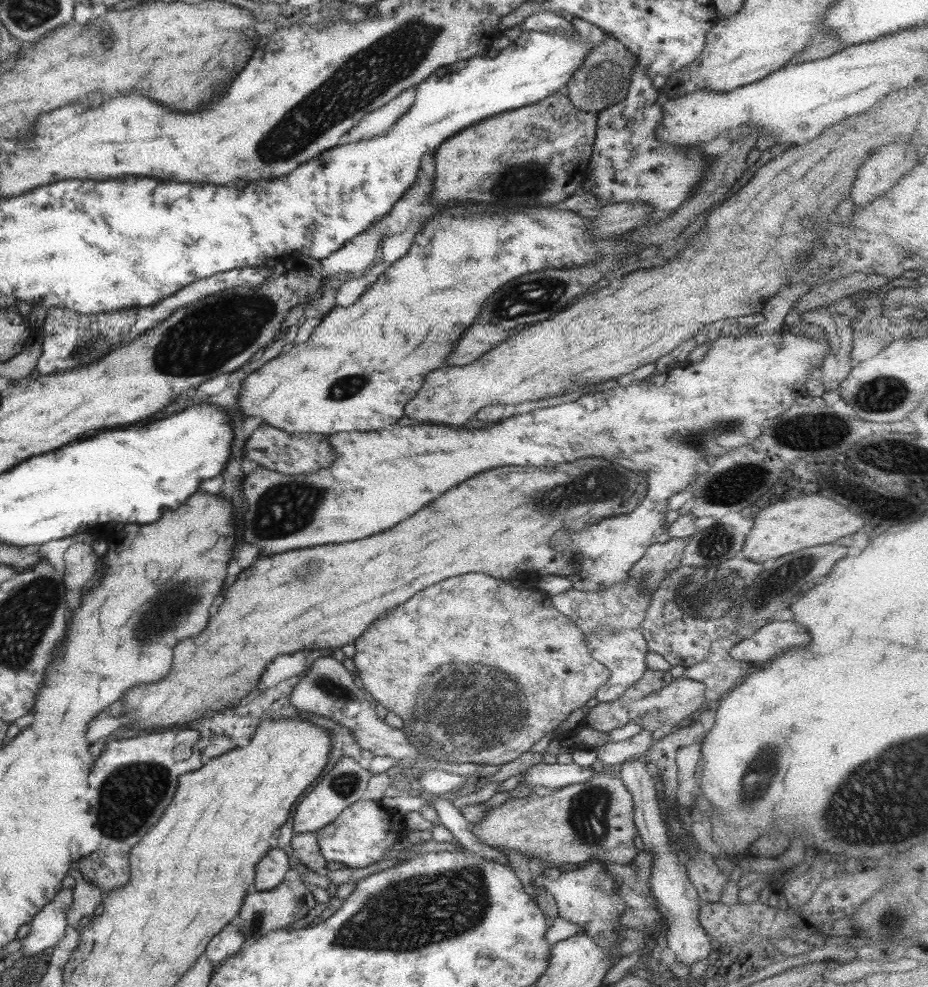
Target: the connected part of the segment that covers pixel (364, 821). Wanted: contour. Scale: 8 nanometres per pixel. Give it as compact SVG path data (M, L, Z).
M366 798L347 806L333 822L315 832L320 854L327 861L340 862L349 868L363 868L381 860L399 834L397 830L389 830L391 824L384 814L379 803Z

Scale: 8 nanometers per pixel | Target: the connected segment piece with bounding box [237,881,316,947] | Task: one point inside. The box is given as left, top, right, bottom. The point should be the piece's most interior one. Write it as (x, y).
(261, 911)

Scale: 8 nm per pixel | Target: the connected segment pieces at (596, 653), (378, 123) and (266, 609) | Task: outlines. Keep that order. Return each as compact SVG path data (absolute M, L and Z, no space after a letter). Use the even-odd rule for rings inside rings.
M639 628L613 631L613 633L601 631L601 633L597 634L585 635L585 648L587 648L587 652L589 652L589 656L591 656L593 660L602 664L610 672L605 684L599 686L597 693L595 693L595 700L597 700L598 703L611 702L619 698L619 696L625 692L625 689L635 684L647 669L644 660L648 650Z
M407 86L403 92L395 95L393 100L389 100L381 108L369 112L367 116L359 118L354 126L339 138L337 145L371 138L373 135L381 135L381 133L390 130L395 121L411 107L413 101L415 101L415 86Z
M581 458L579 466L565 462L549 468L549 472L547 468L535 466L501 466L489 472L479 472L477 476L457 484L455 488L435 498L435 502L423 506L411 518L375 536L361 538L357 542L313 546L305 550L275 554L269 558L257 558L251 563L251 570L247 568L237 574L235 584L225 590L223 604L217 608L215 616L209 618L207 626L191 638L191 646L189 638L177 642L173 654L175 666L171 664L169 674L155 684L133 686L123 693L127 718L131 726L137 729L159 726L173 728L195 718L203 718L205 710L217 713L229 708L239 698L257 692L261 672L265 672L265 666L277 654L293 654L305 648L335 650L345 644L353 644L355 638L359 638L365 628L381 614L393 610L399 602L405 602L407 598L411 598L411 594L423 590L425 586L451 576L465 572L483 572L507 581L519 578L521 574L531 574L531 577L537 578L543 574L572 579L581 568L581 558L577 556L577 552L569 550L553 552L547 546L547 538L551 538L551 534L555 534L557 530L560 533L561 526L569 526L563 529L581 531L593 524L593 508L595 522L615 515L629 514L643 499L645 488L644 474L623 470L621 466L601 458ZM309 560L317 562L313 576L305 580L291 580L293 570Z

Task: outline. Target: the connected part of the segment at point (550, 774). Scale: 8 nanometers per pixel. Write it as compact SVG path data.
M573 761L569 764L545 764L537 762L529 766L522 774L519 781L525 783L529 788L533 786L545 786L545 788L563 788L571 784L581 784L593 776L593 772L598 768L597 765L586 767L579 766Z

